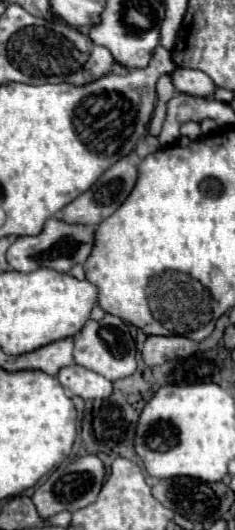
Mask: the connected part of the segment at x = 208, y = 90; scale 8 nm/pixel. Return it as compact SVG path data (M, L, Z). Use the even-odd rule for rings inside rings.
M175 69L173 73L173 83L177 91L183 93L191 93L195 97L211 97L217 89L217 85L213 83L213 79L209 79L209 75L205 75L203 71L195 71L195 69Z

